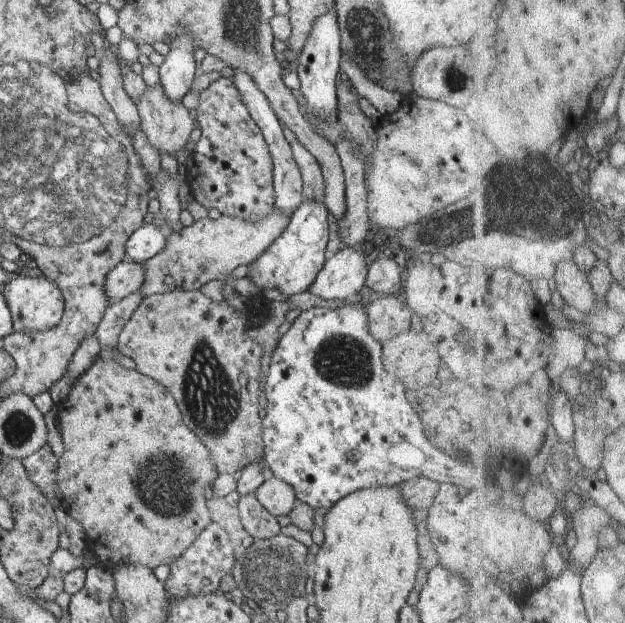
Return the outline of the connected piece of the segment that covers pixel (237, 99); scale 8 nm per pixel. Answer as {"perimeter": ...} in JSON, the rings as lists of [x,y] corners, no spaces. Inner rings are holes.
{"perimeter":[[[221,78],[203,89],[196,113],[202,132],[189,166],[198,169],[198,176],[187,180],[194,199],[208,210],[216,207],[224,215],[249,222],[258,222],[274,212],[273,159],[233,80]]]}

